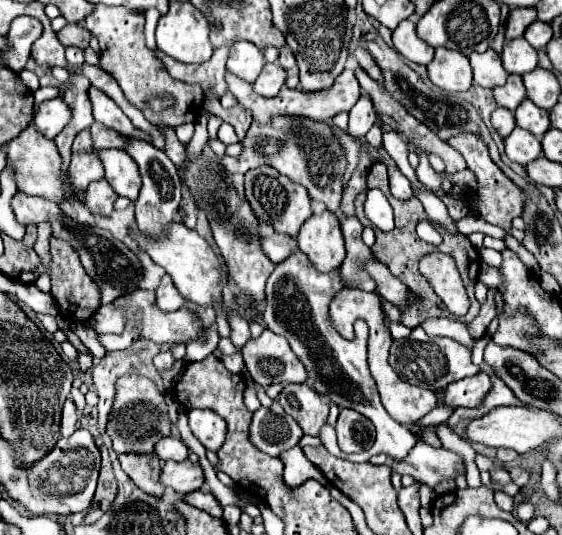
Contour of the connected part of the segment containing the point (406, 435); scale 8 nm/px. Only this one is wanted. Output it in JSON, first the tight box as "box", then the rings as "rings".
{"box":[264,253,416,463],"rings":[[[294,253],[286,261],[278,263],[272,275],[266,283],[266,309],[264,309],[264,323],[270,331],[284,335],[292,347],[292,351],[298,355],[298,359],[304,363],[308,371],[308,383],[312,389],[316,389],[320,395],[328,395],[332,403],[338,407],[354,409],[368,417],[378,433],[376,443],[372,449],[364,453],[346,454],[340,450],[337,444],[335,428],[326,424],[319,432],[322,444],[332,455],[348,461],[362,463],[367,462],[376,453],[386,453],[392,459],[404,459],[410,449],[416,445],[416,437],[406,425],[400,425],[398,421],[392,421],[388,411],[380,403],[380,395],[376,389],[376,381],[372,381],[368,363],[366,363],[366,339],[368,329],[358,329],[358,339],[344,339],[336,333],[336,329],[330,323],[328,305],[332,297],[344,287],[344,281],[340,277],[340,269],[334,269],[332,273],[316,273],[316,267],[304,257],[304,253]]]}

